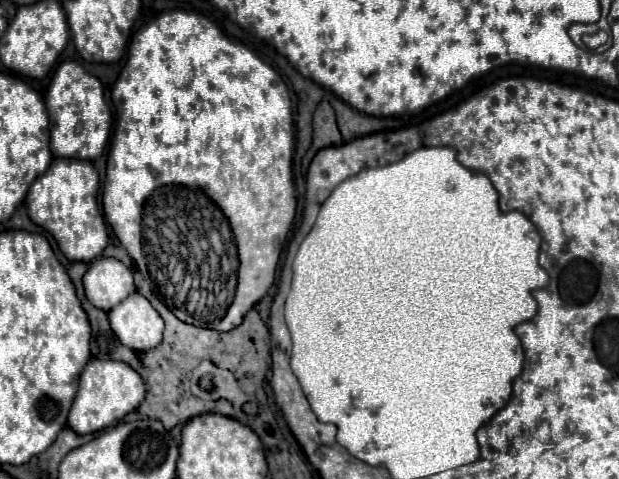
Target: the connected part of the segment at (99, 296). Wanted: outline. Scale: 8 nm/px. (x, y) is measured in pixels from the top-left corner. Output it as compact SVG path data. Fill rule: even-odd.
M105 256L89 262L83 284L87 300L105 312L135 292L131 270L123 262Z

